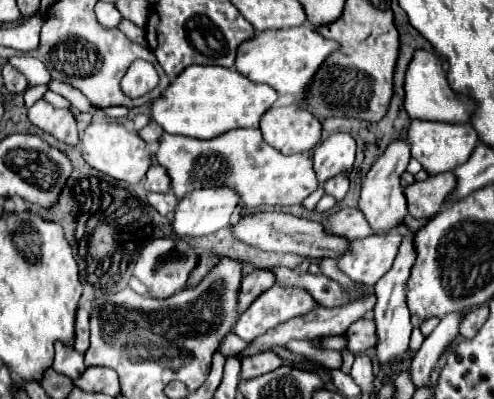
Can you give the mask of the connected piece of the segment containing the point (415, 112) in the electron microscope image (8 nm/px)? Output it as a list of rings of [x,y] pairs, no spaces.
[[[416,51],[414,59],[406,71],[406,99],[404,107],[412,119],[422,119],[422,121],[444,121],[444,123],[468,123],[476,103],[468,99],[466,95],[458,95],[450,89],[446,81],[446,73],[442,69],[442,61],[430,53],[430,51]]]

